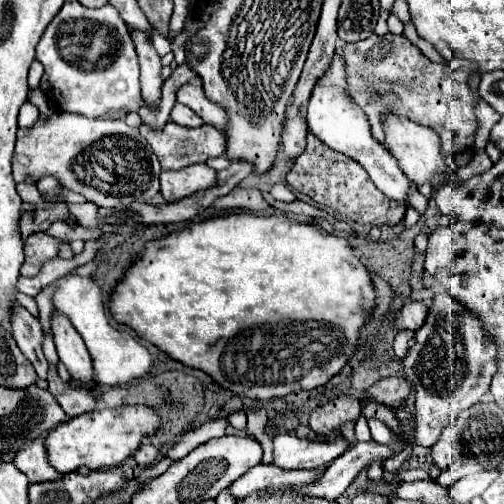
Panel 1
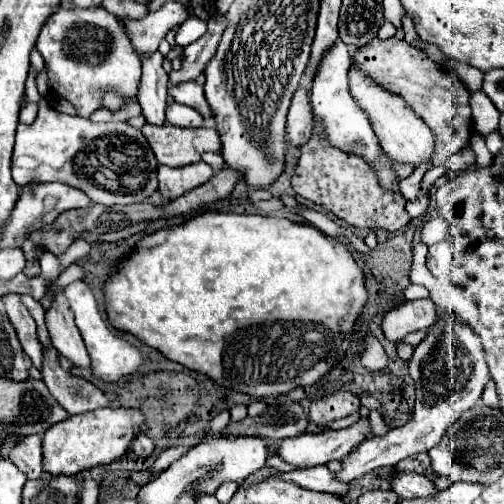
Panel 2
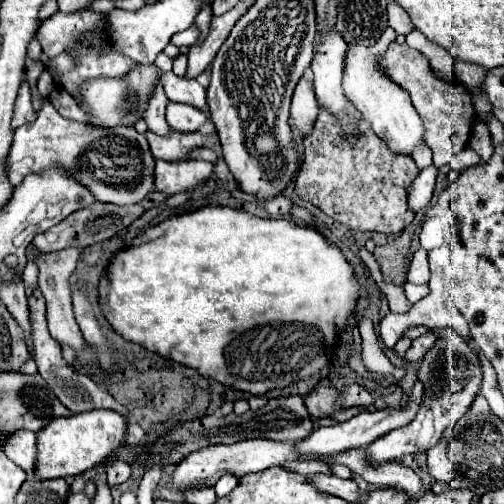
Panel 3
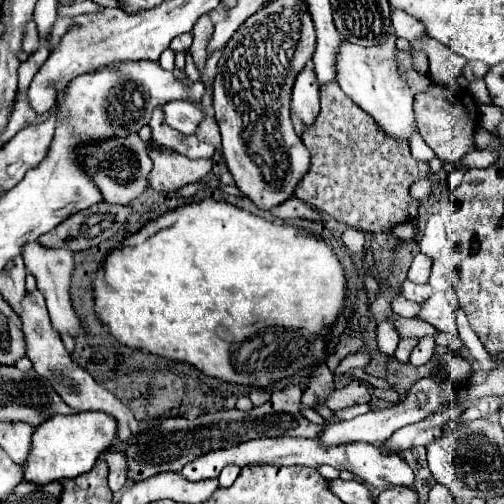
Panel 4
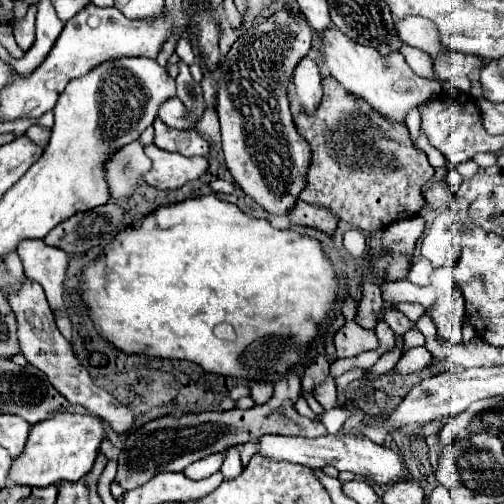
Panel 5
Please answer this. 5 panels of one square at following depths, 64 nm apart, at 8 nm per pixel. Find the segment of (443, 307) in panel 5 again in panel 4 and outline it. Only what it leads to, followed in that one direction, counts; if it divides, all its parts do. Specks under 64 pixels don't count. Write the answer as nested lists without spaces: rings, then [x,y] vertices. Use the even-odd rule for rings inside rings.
[[[434,292],[434,296],[428,302],[424,302],[418,316],[430,322],[436,330],[446,332],[450,338],[458,338],[456,310],[458,310],[458,298],[454,292]]]

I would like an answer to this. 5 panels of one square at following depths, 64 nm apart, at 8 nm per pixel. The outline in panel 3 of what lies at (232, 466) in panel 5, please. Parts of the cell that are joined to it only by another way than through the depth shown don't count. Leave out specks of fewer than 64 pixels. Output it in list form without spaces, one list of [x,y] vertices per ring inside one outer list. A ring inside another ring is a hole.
[[[224,474],[224,476],[216,482],[216,488],[214,488],[214,490],[216,490],[218,496],[224,496],[224,494],[228,494],[236,484],[238,484],[238,480],[236,480],[234,474]]]

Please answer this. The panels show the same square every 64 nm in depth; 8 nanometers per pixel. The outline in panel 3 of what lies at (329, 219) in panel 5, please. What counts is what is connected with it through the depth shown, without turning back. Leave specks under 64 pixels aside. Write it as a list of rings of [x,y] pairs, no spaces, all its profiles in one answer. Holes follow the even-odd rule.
[[[278,196],[278,198],[270,200],[270,202],[264,202],[264,210],[266,210],[270,216],[274,216],[274,218],[290,216],[292,206],[294,206],[294,202],[292,202],[290,198],[286,198],[286,196]]]

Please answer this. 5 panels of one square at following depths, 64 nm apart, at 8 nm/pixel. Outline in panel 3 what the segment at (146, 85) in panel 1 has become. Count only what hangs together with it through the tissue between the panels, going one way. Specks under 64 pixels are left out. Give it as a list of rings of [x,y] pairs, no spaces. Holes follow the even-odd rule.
[[[156,88],[156,92],[152,94],[152,100],[148,104],[148,112],[144,114],[144,120],[148,124],[148,128],[158,134],[158,136],[168,136],[172,134],[172,128],[168,126],[166,118],[164,118],[164,108],[168,104],[168,98],[164,96],[164,92],[160,92],[160,88]]]

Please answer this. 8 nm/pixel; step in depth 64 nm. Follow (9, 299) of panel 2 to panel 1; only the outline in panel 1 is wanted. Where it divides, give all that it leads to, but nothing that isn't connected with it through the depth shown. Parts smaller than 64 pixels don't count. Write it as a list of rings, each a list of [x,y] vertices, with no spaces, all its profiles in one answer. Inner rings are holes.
[[[22,306],[12,308],[12,332],[22,350],[22,354],[32,362],[36,374],[46,378],[48,362],[42,352],[42,326],[40,322]]]

